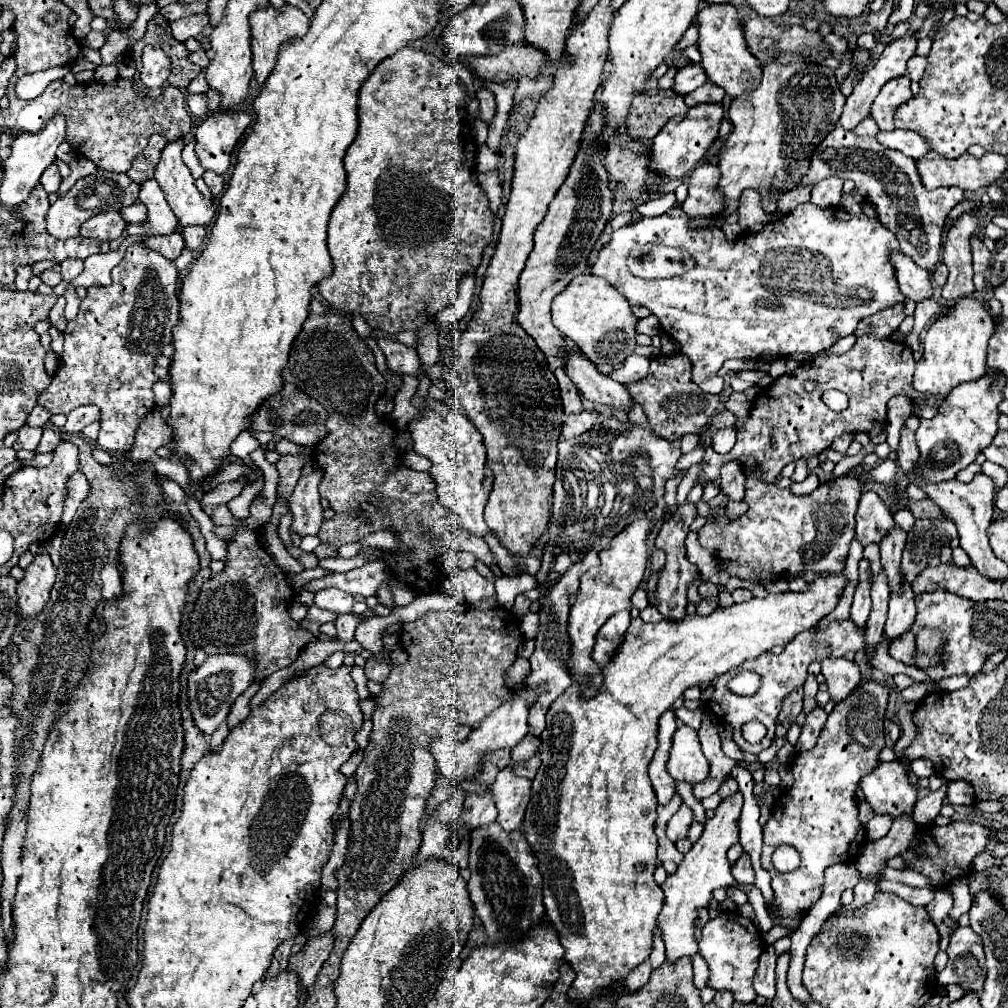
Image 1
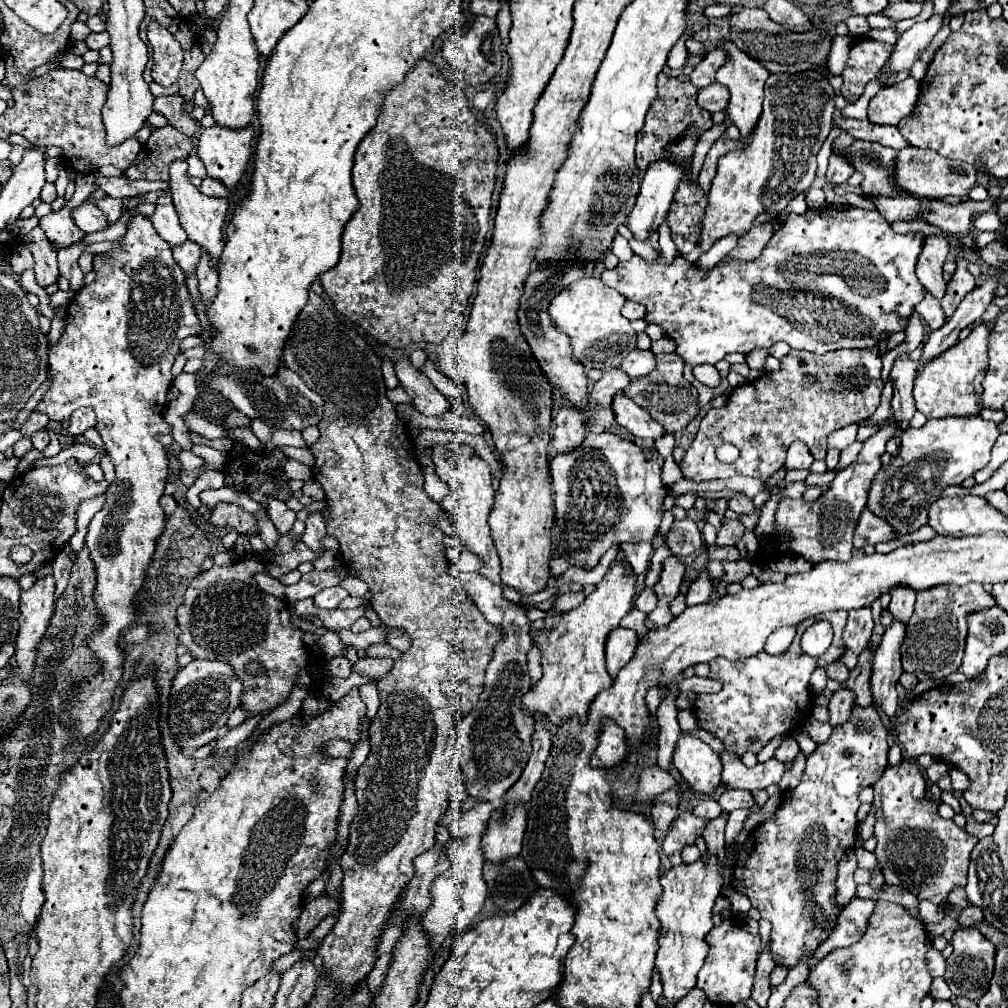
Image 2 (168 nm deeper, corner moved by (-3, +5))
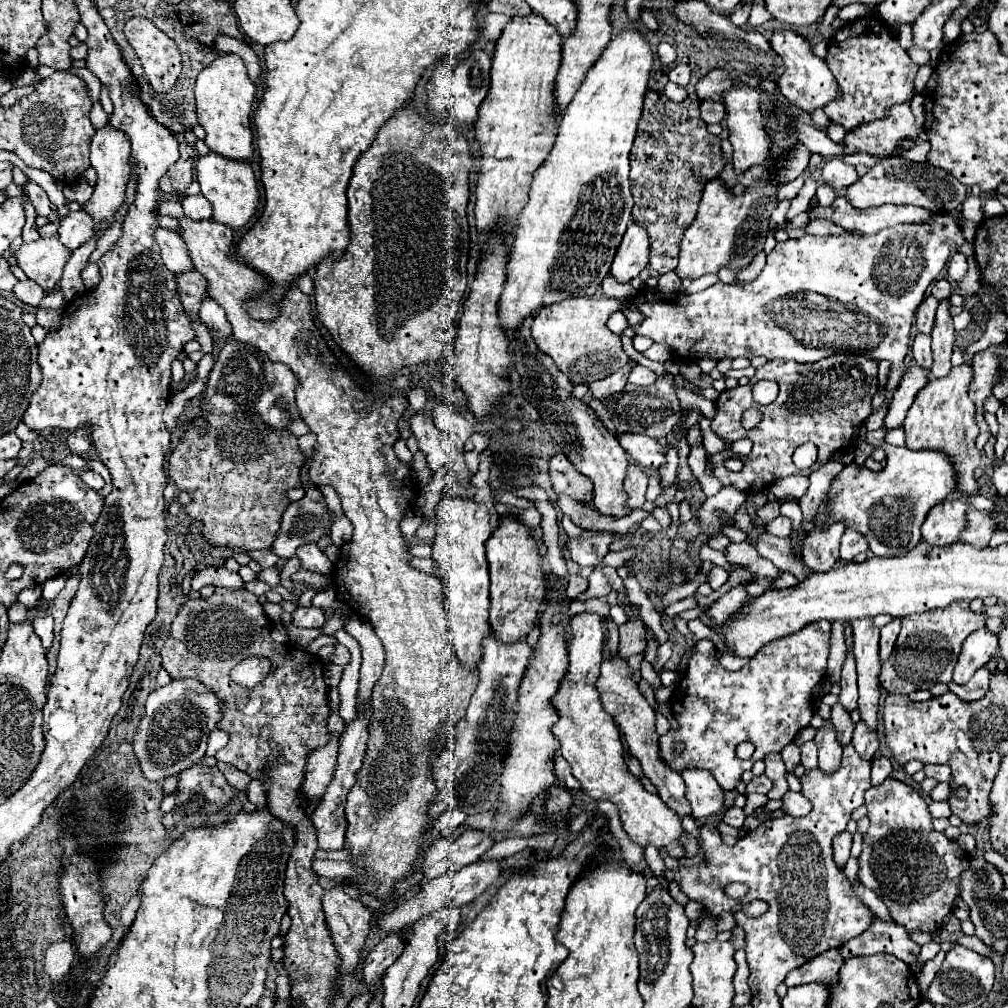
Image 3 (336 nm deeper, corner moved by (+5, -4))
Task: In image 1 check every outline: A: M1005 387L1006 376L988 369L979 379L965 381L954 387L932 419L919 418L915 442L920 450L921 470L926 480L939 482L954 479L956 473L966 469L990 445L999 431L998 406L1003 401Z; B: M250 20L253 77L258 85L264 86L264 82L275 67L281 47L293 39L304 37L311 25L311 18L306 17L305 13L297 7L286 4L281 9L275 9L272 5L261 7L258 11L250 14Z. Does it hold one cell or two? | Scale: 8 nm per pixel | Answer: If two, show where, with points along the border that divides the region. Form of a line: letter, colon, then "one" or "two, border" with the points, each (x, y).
A: one
B: one

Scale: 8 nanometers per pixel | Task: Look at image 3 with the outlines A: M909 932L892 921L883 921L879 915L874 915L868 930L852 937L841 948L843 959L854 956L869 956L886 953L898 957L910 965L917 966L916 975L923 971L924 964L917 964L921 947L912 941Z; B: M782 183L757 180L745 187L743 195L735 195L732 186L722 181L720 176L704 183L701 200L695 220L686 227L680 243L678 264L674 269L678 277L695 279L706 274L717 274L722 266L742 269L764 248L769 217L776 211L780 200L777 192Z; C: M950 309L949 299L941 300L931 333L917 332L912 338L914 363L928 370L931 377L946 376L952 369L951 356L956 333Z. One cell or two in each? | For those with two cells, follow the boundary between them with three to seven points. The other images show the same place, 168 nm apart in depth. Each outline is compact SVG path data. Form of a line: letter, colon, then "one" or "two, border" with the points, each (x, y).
A: one
B: one
C: two, border (930, 333), (932, 362), (929, 371)

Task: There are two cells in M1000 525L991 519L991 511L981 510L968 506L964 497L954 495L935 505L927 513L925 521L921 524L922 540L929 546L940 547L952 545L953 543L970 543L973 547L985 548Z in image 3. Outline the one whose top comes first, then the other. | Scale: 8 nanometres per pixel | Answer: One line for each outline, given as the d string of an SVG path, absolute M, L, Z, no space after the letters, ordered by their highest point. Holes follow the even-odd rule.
M954 495L935 505L921 524L922 540L940 547L960 542L967 528L968 504L961 495Z
M968 508L967 528L961 534L960 542L970 543L973 547L985 548L1000 525L991 519L991 511Z

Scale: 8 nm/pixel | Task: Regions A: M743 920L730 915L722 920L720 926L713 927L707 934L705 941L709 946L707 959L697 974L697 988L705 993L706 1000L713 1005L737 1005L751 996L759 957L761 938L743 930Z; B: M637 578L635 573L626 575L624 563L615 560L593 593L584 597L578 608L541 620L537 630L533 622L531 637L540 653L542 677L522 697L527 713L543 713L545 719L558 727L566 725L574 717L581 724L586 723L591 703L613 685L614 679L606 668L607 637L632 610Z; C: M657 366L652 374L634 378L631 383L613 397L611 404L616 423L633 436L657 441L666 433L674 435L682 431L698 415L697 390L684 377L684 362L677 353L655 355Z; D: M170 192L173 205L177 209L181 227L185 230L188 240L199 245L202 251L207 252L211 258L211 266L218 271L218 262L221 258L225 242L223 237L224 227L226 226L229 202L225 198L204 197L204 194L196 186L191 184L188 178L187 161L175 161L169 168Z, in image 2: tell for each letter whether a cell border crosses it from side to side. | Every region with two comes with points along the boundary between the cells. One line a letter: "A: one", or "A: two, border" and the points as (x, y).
A: one
B: one
C: two, border (622, 393), (644, 409), (666, 432)
D: one

